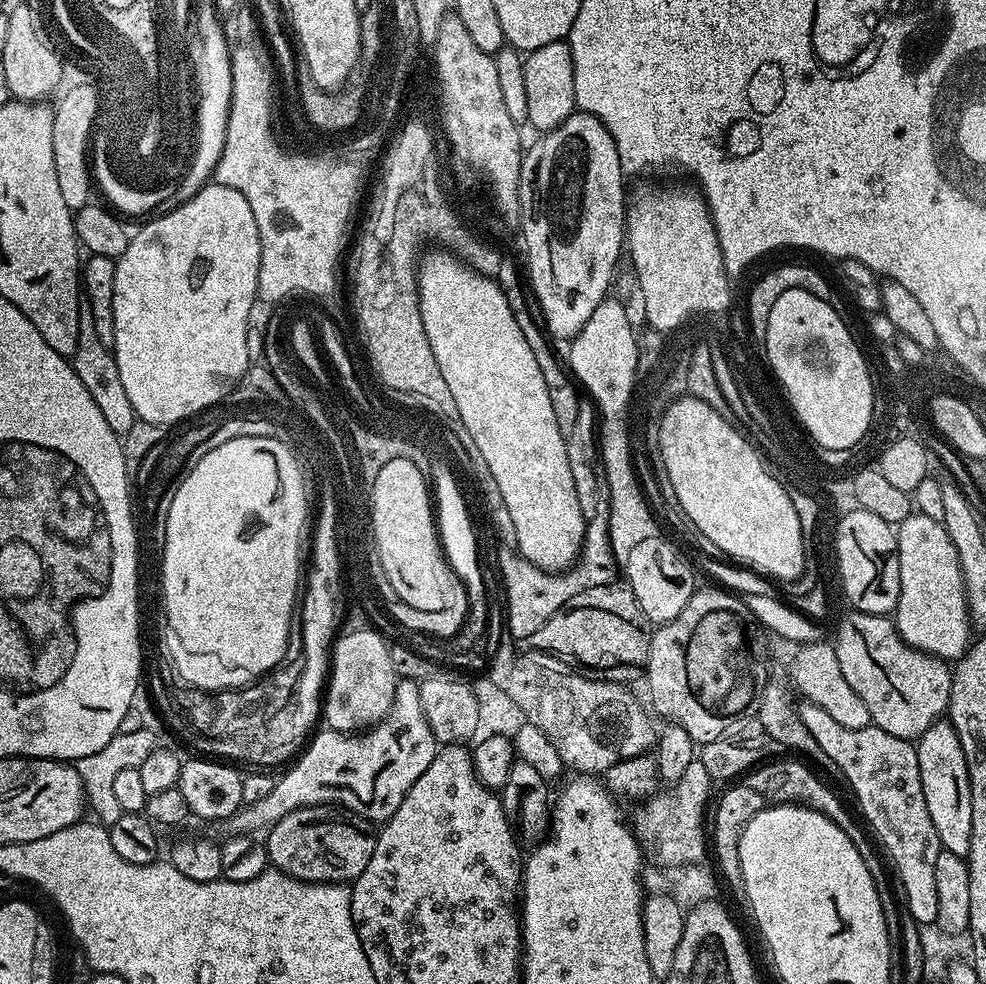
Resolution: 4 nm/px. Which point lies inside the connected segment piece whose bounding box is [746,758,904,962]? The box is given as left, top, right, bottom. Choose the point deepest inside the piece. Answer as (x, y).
(780, 781)

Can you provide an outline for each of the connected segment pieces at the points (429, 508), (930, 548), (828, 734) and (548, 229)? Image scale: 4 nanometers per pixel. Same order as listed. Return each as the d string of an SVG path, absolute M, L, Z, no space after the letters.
M406 458L386 462L377 476L376 508L375 537L382 567L401 602L426 611L454 606L457 597L448 596L447 588L448 584L457 583L456 574L444 559L434 500L425 473Z
M913 514L898 525L896 549L900 563L900 597L894 623L900 637L911 648L928 652L939 660L959 660L970 647L970 613L954 542L950 542L941 521Z
M801 703L798 711L806 730L814 734L814 742L822 746L823 759L832 760L833 766L840 768L845 782L852 787L860 803L859 815L862 820L864 815L863 823L870 832L872 827L871 835L878 844L880 839L883 855L892 859L892 868L904 891L903 907L918 923L936 922L938 885L934 879L934 866L942 849L930 810L926 810L926 794L922 794L922 774L918 774L915 743L894 738L894 734L886 734L886 730L875 726L850 730L850 726L834 722L834 718L817 704Z
M575 111L572 113L570 118L566 118L566 122L562 122L562 126L558 126L554 130L543 133L539 138L532 144L532 149L527 149L524 152L524 163L520 165L520 219L518 221L518 227L524 231L524 244L528 247L528 276L532 279L532 292L536 295L536 300L540 303L540 308L544 311L544 320L548 323L546 325L546 332L549 337L554 338L557 336L558 339L564 340L563 342L570 342L576 337L582 330L582 326L586 326L586 322L590 322L590 314L594 314L594 310L598 310L598 306L606 299L609 295L608 287L612 284L612 275L616 272L616 263L620 260L620 250L625 249L626 246L626 200L624 204L624 180L626 181L626 173L622 170L620 165L620 159L618 158L618 146L614 146L614 138L610 136L610 130L606 130L606 126L600 121L597 116L592 116L589 112Z

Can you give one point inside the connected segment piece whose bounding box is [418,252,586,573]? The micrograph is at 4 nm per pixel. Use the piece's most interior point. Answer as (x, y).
(500, 393)

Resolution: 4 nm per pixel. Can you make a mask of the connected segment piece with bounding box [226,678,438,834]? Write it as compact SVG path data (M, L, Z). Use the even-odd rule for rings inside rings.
M405 678L397 683L392 708L380 723L359 734L323 731L317 731L307 741L306 747L287 769L289 772L277 779L267 798L241 807L226 821L229 833L256 834L259 828L267 830L299 808L336 804L361 816L356 817L361 821L373 820L376 826L383 825L394 810L402 806L402 798L406 798L410 786L422 778L422 770L430 766L438 751L438 741L422 706L420 685Z

